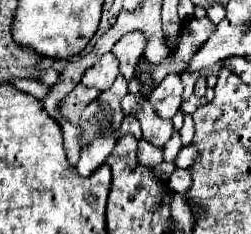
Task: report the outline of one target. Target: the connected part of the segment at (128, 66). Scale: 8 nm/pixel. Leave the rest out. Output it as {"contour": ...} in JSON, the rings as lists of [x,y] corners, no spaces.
{"contour":[[[128,32],[114,44],[112,52],[120,60],[120,74],[126,80],[132,80],[136,76],[136,66],[138,60],[142,58],[144,46],[146,46],[146,36],[142,32]]]}

